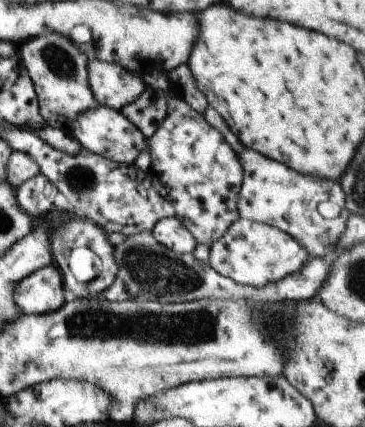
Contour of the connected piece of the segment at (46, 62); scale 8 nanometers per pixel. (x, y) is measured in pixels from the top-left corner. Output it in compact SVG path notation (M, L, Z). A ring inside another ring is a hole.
M49 33L38 37L30 38L19 45L18 53L23 61L23 66L32 80L35 94L39 103L39 112L47 125L53 128L69 132L70 124L77 115L95 108L98 104L90 91L87 65L89 59L82 53L78 46L71 39L59 33Z

